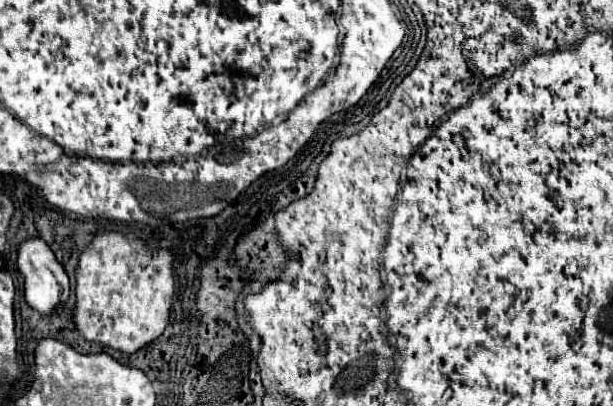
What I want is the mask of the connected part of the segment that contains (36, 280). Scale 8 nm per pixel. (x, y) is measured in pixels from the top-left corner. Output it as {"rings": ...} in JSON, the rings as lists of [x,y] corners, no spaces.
{"rings":[[[35,238],[35,240],[27,240],[19,246],[19,258],[17,258],[17,266],[19,266],[19,272],[23,274],[25,278],[25,300],[27,304],[37,310],[41,316],[51,316],[55,306],[59,306],[61,302],[67,302],[69,298],[69,276],[67,272],[63,270],[63,266],[55,260],[53,252],[49,250],[49,246],[41,240],[41,238]]]}

